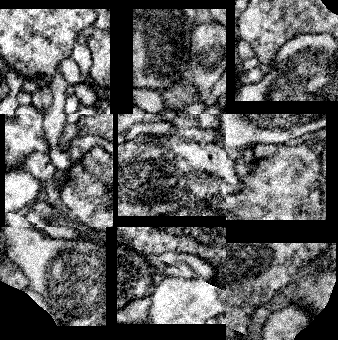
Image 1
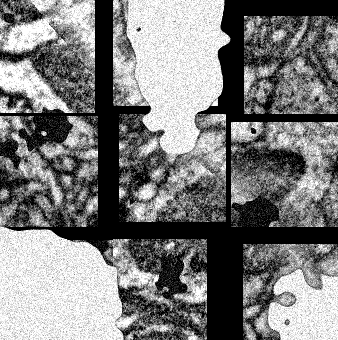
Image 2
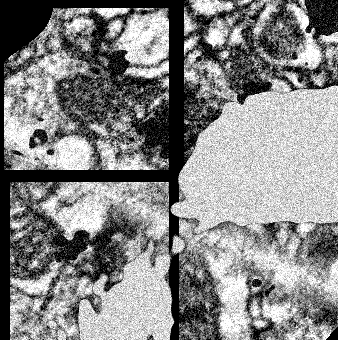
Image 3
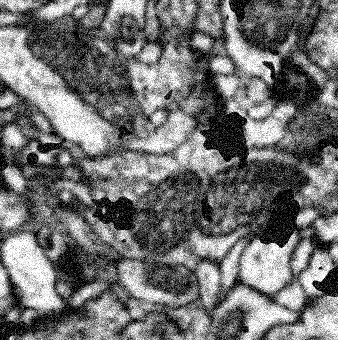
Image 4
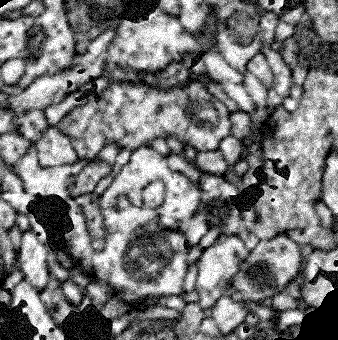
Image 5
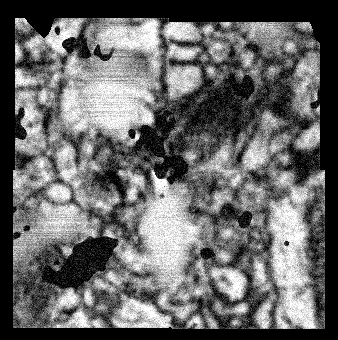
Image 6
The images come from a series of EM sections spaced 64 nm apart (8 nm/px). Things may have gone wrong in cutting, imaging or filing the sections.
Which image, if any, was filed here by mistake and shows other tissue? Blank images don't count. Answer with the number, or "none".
5

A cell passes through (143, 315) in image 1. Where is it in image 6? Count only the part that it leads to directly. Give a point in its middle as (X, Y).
(141, 113)

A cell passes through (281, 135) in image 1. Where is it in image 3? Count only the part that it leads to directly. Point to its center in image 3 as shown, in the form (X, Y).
(26, 246)

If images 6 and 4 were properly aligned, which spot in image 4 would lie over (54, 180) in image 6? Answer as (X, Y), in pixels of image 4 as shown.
(185, 141)

